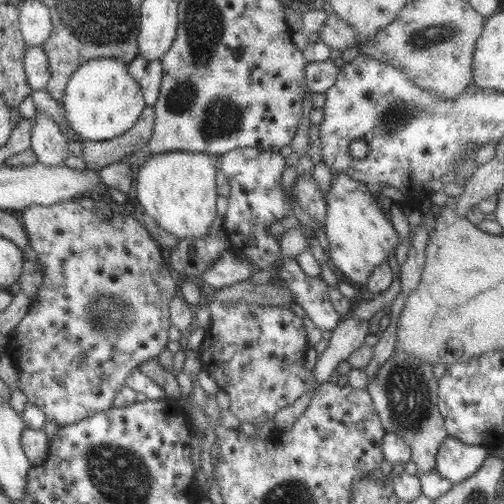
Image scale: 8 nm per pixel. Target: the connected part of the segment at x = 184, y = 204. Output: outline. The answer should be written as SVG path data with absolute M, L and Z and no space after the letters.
M171 151L149 156L138 168L137 178L133 182L131 205L137 211L148 214L168 234L175 238L204 238L209 234L211 222L215 220L215 166L213 157L205 152Z

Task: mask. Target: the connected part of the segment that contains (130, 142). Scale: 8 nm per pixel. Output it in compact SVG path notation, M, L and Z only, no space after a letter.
M146 106L145 112L141 112L141 120L137 119L123 135L106 141L84 140L82 158L85 168L97 171L99 168L107 167L109 163L124 160L127 154L133 154L137 150L145 151L153 123L154 108Z

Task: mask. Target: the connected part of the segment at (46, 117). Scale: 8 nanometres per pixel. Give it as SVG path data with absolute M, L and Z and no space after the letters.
M38 111L35 115L35 123L31 130L31 149L35 152L38 162L49 166L65 165L65 159L70 156L70 139L65 135L64 130L61 130L61 126L53 120L53 116L41 111Z

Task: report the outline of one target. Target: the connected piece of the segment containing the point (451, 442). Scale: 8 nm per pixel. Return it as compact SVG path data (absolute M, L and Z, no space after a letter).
M447 436L436 452L434 470L452 484L475 474L489 456L490 447L462 444Z

